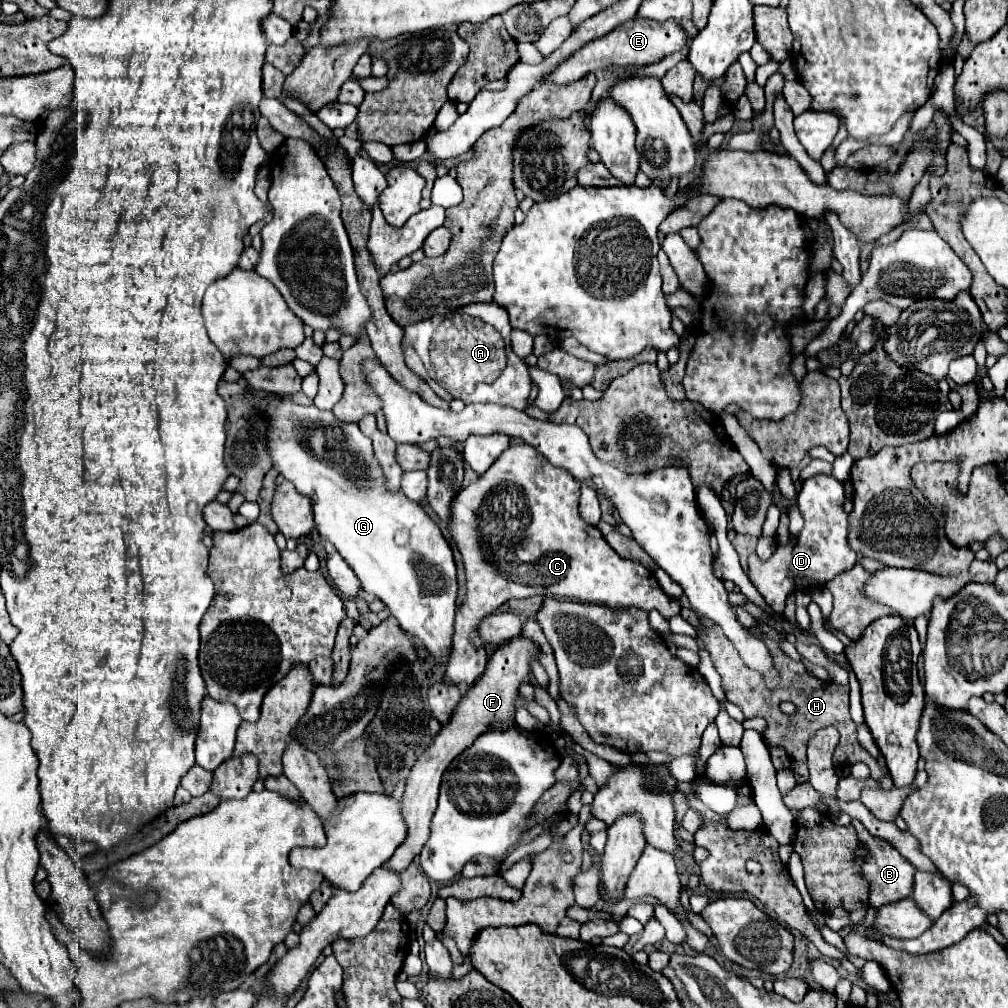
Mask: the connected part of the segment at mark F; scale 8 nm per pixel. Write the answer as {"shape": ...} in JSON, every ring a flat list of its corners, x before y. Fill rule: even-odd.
{"shape":[[516,637,510,643,506,643,504,647,500,647,492,655,492,659,488,659,488,667,486,667,484,675,478,679,478,683,472,685,466,691,466,695,462,697,450,723,434,737,432,745,422,753,422,757,412,767,412,771,406,779,406,789,404,789,404,797,402,797,402,815,404,815,408,833,406,833,406,839,402,841,402,845,396,849,396,853,386,863,386,867,390,867,394,873,402,873,420,855,424,843,428,841,430,821,432,821,432,815,438,805,440,777,446,771,446,767,450,765,450,761,454,757,458,757,458,753,468,749,468,745,472,745,472,741,478,737,478,733,484,733,490,723,502,725,502,727,512,725,514,699,516,699,520,683,524,679,528,679,528,675,530,675,530,655,532,653,538,655,538,647,524,637]]}

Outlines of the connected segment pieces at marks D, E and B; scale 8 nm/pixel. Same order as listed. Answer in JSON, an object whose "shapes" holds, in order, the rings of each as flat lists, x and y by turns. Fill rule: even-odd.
{"shapes":[[[814,475,806,479,798,497,798,507,804,519,800,533,790,537,784,547,778,547,768,561,761,560,756,553,748,557,748,577,776,613,784,611,786,599,792,593,812,591,856,565,856,553,848,545,848,515,844,513,842,503,844,489,840,481,830,475]],[[630,19,626,23,620,23,616,29,606,33,604,37,598,37,586,45,582,45,578,51,574,51,566,61,562,61,558,67,552,69,540,83,556,83,566,85,574,83,588,73,594,73,598,69,610,69,614,65,648,65,658,63,666,55,682,49,686,43,684,31,674,21,652,21,652,19]],[[854,819,852,825,856,827,858,839,860,839,860,847,856,849,854,857,860,861,860,875,870,885,870,905,872,907,882,907,886,903,910,897,912,895,912,885,914,885,914,873,916,873,912,863,908,863,886,839,870,835,860,821]]]}

